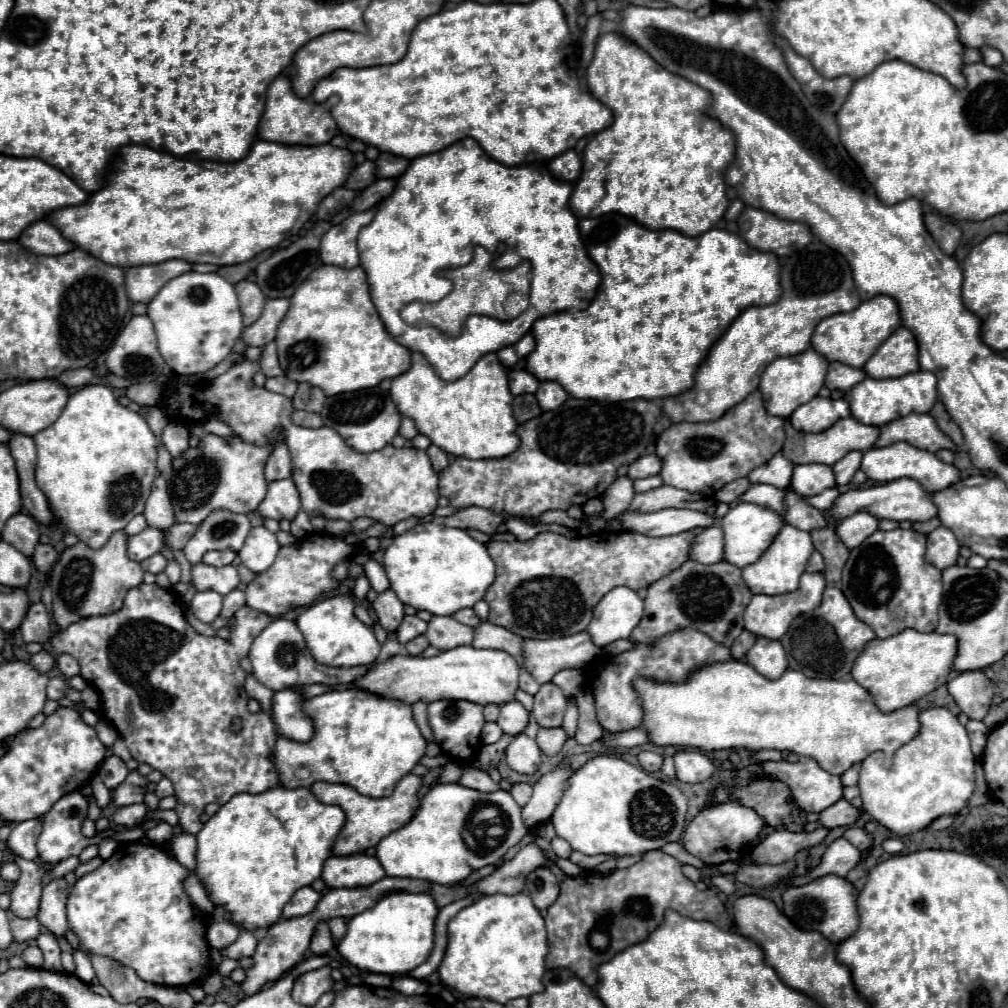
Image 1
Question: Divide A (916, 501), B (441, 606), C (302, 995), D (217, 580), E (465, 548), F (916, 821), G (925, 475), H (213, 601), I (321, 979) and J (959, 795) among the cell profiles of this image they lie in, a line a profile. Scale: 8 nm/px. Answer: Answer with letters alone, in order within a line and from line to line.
A
B E
C I
D
F J
G
H

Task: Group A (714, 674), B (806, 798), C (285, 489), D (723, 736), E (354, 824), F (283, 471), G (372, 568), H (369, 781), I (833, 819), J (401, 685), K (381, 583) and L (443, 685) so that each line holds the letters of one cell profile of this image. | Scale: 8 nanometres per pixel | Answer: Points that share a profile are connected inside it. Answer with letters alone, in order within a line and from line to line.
A D
B
C
E
F
G K
H
I
J L

